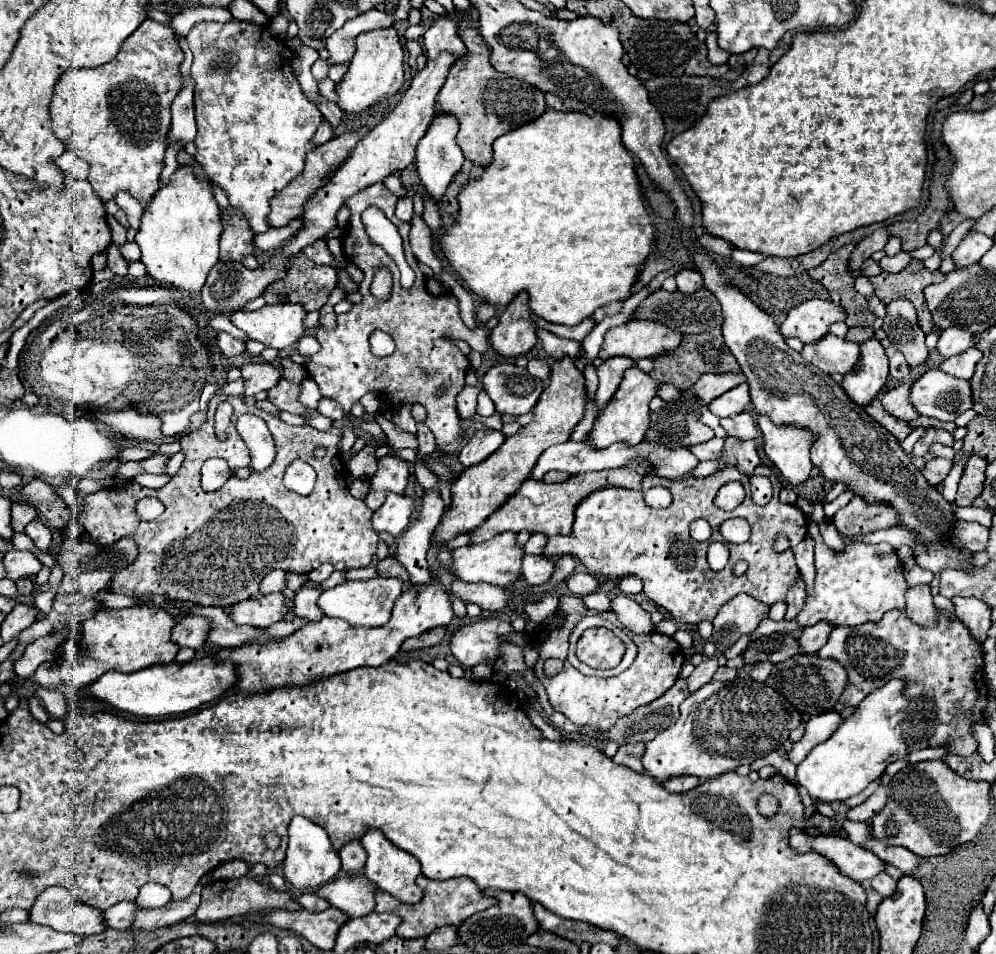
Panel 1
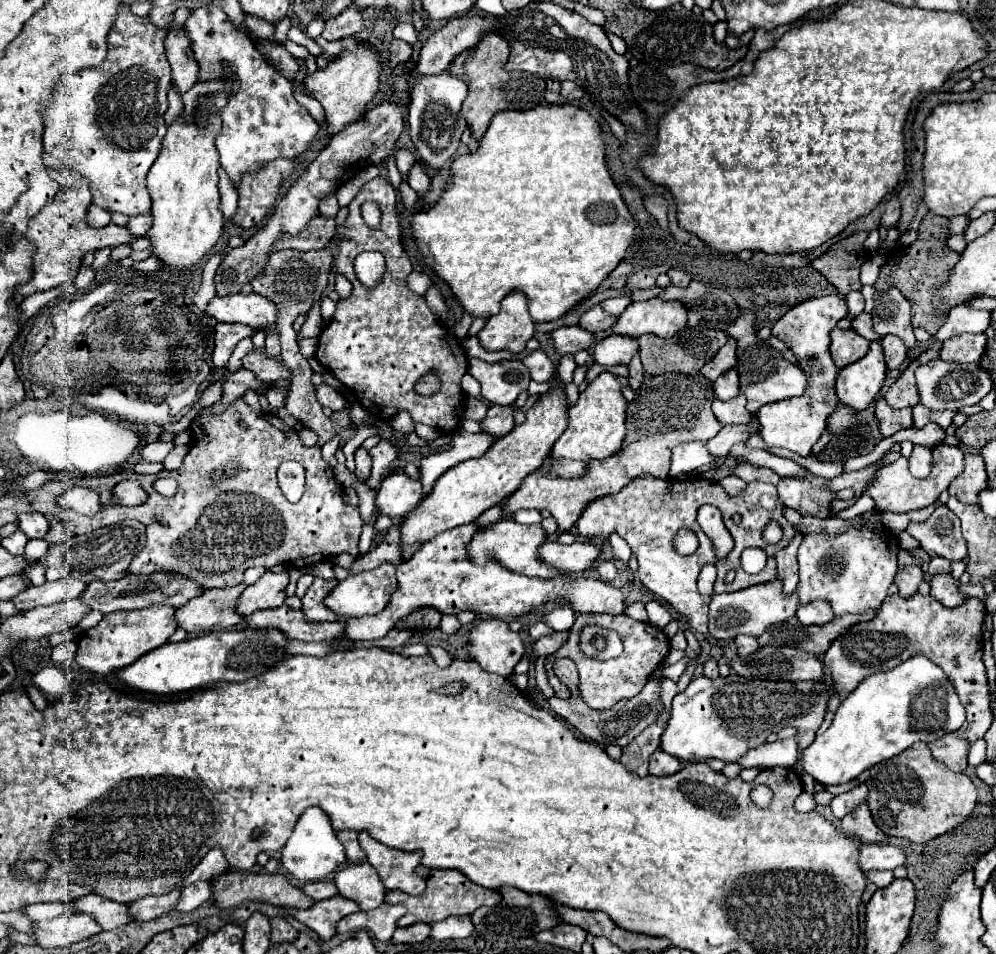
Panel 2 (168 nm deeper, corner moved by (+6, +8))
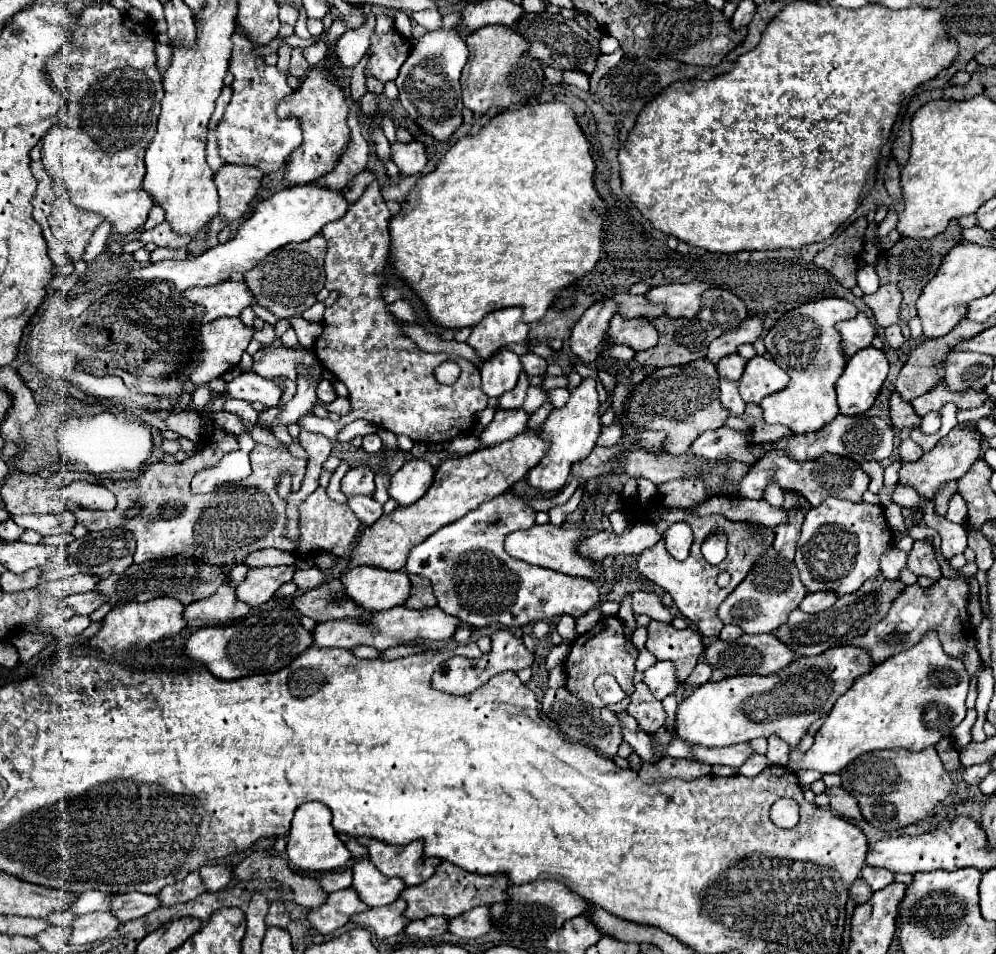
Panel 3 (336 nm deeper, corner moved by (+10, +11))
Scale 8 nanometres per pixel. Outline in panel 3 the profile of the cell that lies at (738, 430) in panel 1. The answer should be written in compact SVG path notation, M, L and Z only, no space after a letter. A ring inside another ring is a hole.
M720 380L720 402L722 406L730 412L730 416L740 416L744 414L744 400L740 398L738 392L738 384L736 382L728 382L728 380Z

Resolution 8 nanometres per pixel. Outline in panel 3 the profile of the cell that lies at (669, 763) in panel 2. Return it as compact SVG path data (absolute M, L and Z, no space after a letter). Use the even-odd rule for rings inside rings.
M620 712L618 716L620 716L620 720L624 722L624 740L634 748L634 752L636 752L644 762L654 764L654 762L658 760L658 756L654 754L654 746L652 746L652 742L650 742L650 736L648 736L646 732L638 730L638 724L636 724L636 720L634 720L630 714Z

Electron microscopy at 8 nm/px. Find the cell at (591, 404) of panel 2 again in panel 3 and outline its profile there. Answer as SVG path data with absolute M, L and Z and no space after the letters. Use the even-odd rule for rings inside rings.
M584 378L580 382L580 386L576 386L570 392L568 404L564 408L556 408L552 410L552 414L548 416L548 420L542 424L542 432L546 438L550 438L550 450L546 452L546 456L540 460L540 464L536 468L530 470L530 474L526 476L526 482L538 490L544 492L552 492L552 490L560 490L568 476L570 476L570 466L574 462L584 460L592 448L596 446L598 438L600 438L600 400L598 400L598 392L596 392L596 380L594 378Z

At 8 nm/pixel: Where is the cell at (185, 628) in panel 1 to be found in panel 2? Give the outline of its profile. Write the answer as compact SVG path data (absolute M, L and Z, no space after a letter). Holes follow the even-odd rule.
M244 583L228 589L206 589L200 597L176 609L178 625L190 635L204 635L242 623L236 607L244 589Z

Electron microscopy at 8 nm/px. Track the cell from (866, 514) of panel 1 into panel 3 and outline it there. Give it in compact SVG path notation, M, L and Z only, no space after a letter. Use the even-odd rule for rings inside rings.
M956 426L930 452L926 452L918 462L910 464L910 462L900 460L902 468L898 472L898 476L900 476L898 484L912 486L922 498L934 500L934 496L940 492L940 488L944 488L952 480L960 480L968 472L972 462L978 458L978 450L980 450L980 432L978 430L964 430L962 426Z

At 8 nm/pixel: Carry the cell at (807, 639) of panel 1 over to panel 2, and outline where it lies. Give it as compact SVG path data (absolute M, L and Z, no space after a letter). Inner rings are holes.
M818 599L816 603L800 605L800 609L796 611L796 617L802 625L824 625L834 615L832 615L832 607L828 607L828 603L824 603L822 599Z

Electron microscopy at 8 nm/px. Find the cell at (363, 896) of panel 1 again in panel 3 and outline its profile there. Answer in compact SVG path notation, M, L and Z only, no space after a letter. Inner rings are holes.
M360 860L352 868L352 888L358 892L366 906L386 906L392 904L404 890L400 878L388 878L378 872L370 860Z

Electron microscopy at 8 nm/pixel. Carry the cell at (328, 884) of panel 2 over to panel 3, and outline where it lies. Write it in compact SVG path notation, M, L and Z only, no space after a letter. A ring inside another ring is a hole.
M334 870L334 872L326 872L322 878L320 878L320 886L326 894L330 892L336 892L336 890L344 890L352 884L352 870Z

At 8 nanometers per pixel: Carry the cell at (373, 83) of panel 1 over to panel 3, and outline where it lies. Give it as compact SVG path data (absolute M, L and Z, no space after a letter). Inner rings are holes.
M328 68L310 70L308 76L302 80L300 90L294 90L288 100L278 104L278 116L296 116L304 132L304 142L292 152L288 160L288 170L284 174L284 182L288 186L310 184L330 172L350 142L350 128L346 124L350 100L342 84L338 84L338 80L330 80L332 74L334 72Z

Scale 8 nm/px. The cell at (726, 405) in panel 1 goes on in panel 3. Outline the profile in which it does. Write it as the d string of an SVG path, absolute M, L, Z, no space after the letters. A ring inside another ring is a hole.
M732 354L732 358L722 358L716 364L716 370L718 370L720 378L738 382L740 376L742 376L742 372L744 372L744 366L746 366L746 360L740 358L740 354Z

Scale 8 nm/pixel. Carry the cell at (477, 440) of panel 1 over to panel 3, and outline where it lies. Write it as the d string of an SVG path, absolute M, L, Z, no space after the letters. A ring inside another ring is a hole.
M522 372L520 374L520 380L516 384L516 388L512 392L506 392L504 396L500 396L500 404L498 404L498 410L518 410L526 398L526 390L528 390L528 374Z

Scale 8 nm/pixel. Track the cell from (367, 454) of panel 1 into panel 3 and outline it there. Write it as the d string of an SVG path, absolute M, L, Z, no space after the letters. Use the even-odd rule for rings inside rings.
M356 466L346 472L342 478L342 492L346 496L352 494L374 494L374 472L370 466Z

